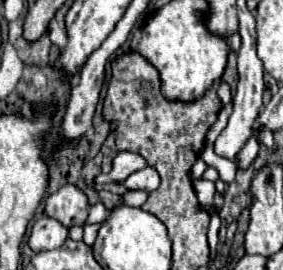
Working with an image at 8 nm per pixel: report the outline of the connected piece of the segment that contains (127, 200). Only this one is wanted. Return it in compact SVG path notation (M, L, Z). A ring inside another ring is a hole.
M136 190L136 192L124 192L122 194L122 204L128 204L128 206L142 206L148 198L148 192L142 192L142 190Z

